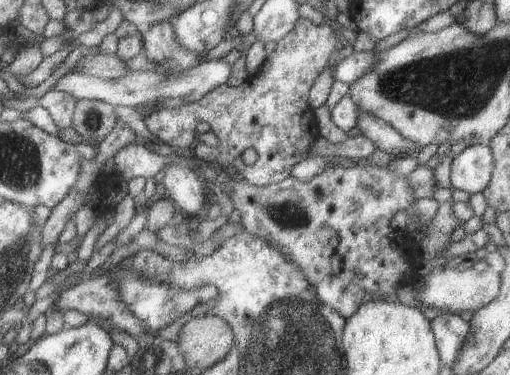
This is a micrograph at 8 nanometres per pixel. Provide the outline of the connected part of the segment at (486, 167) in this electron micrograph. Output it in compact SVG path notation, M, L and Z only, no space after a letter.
M488 144L466 146L451 160L449 178L452 188L468 194L482 192L490 182L493 164Z

